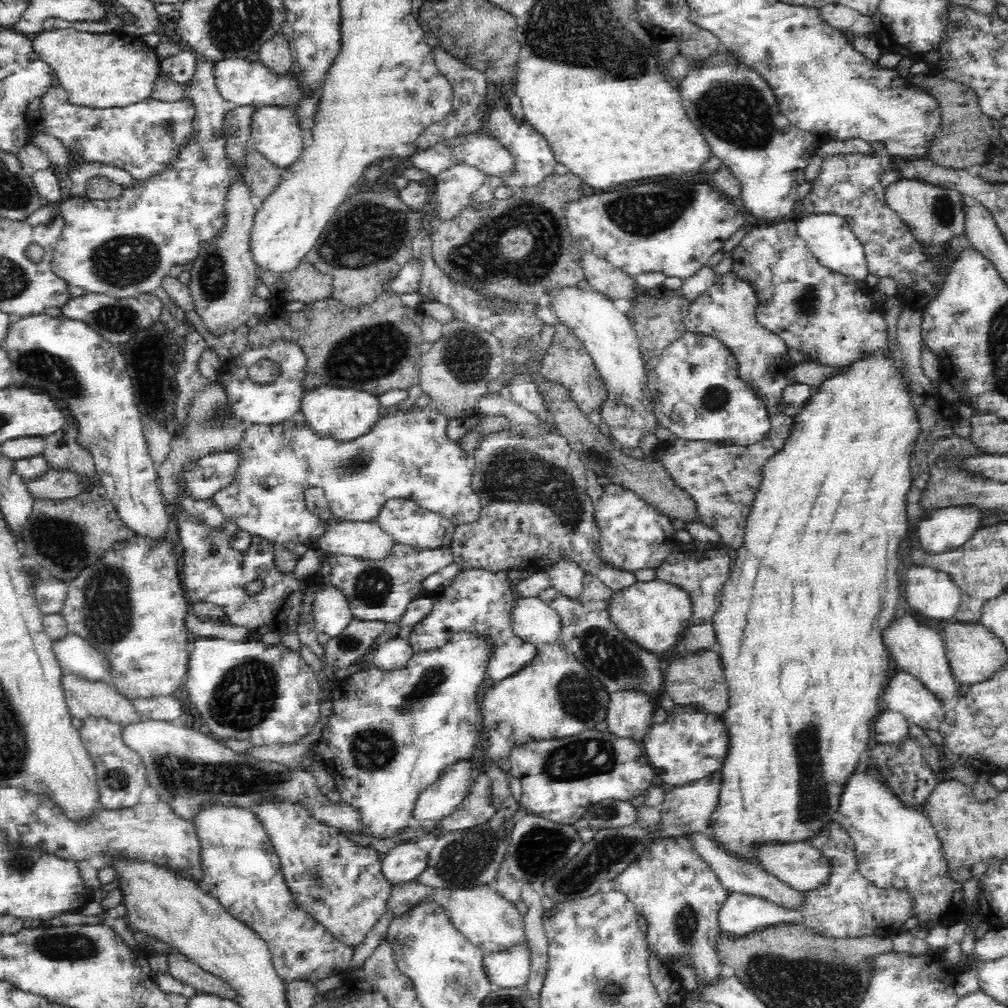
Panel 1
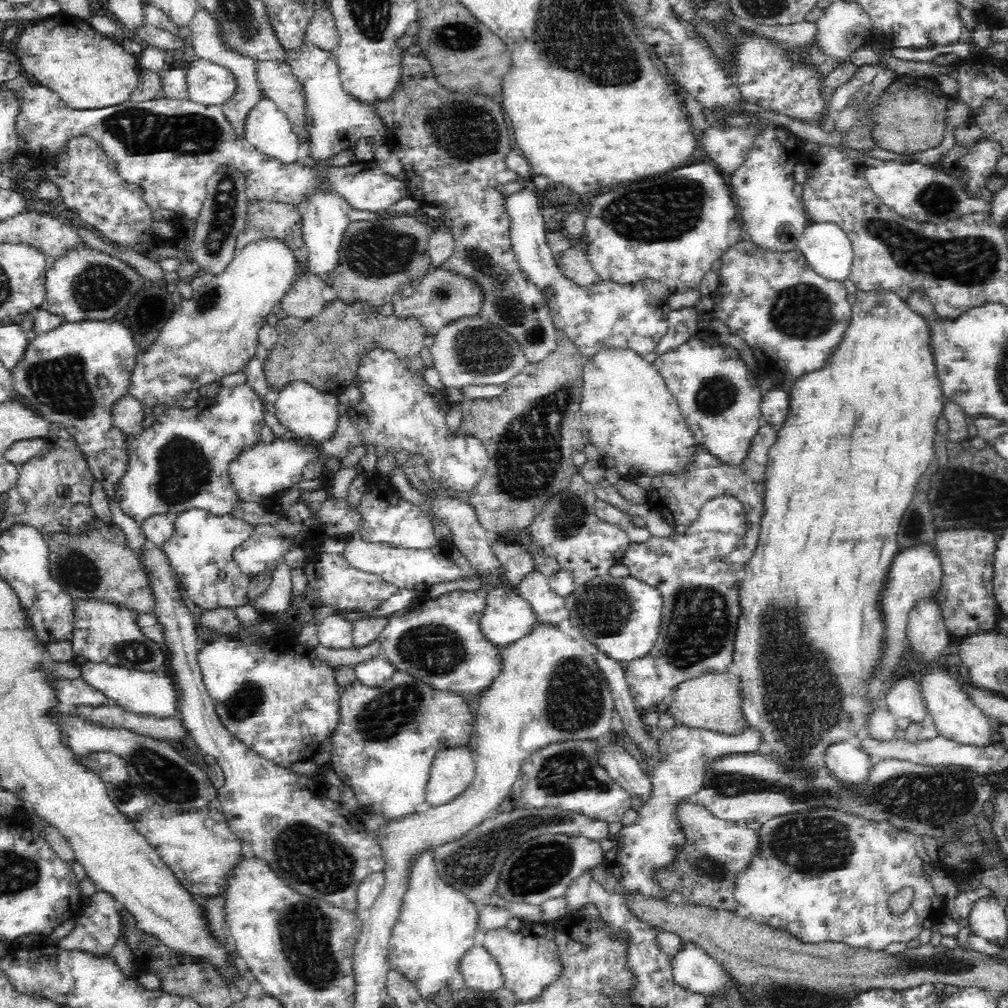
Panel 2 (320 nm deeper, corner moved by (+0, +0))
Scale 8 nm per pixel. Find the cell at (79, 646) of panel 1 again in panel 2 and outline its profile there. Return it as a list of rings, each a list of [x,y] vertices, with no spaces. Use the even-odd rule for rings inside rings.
[[[84,661],[79,668],[81,669],[81,677],[88,685],[93,686],[129,711],[160,717],[180,716],[176,709],[177,699],[174,682],[164,672],[154,674],[154,672],[145,672],[144,670],[130,670],[124,666],[113,666],[106,661]]]

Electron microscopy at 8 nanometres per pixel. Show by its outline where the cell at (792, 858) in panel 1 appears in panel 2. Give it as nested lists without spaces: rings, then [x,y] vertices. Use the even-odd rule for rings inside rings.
[[[693,799],[682,802],[678,806],[678,815],[680,815],[682,829],[686,833],[686,846],[678,854],[675,870],[663,871],[657,880],[665,888],[678,892],[686,903],[734,912],[739,905],[735,898],[738,878],[750,868],[756,854],[762,848],[762,839],[759,833],[742,823],[724,821],[712,816],[705,808],[698,806]]]

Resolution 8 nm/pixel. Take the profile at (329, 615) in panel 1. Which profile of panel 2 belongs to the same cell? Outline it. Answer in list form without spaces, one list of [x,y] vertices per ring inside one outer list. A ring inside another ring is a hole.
[[[330,614],[318,624],[318,639],[326,648],[352,648],[352,631],[352,621],[340,614]]]

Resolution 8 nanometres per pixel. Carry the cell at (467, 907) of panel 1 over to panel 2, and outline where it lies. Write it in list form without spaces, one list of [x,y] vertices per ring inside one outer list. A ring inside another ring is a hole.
[[[526,922],[520,932],[510,932],[506,926],[485,930],[482,946],[500,963],[504,986],[514,991],[520,1003],[538,998],[538,994],[556,978],[561,969],[554,930],[542,922]]]

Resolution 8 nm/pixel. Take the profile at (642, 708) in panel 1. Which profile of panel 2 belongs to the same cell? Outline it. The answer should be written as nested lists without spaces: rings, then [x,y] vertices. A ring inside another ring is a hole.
[[[720,495],[706,502],[700,511],[700,517],[697,519],[697,522],[694,522],[694,524],[692,524],[685,533],[672,532],[668,537],[657,537],[651,535],[646,542],[631,542],[628,545],[627,551],[624,553],[621,563],[630,569],[630,575],[632,575],[632,577],[637,578],[646,584],[652,585],[656,587],[656,589],[660,589],[660,593],[662,593],[662,598],[664,599],[662,624],[660,626],[658,640],[655,642],[656,646],[654,646],[654,648],[652,648],[646,656],[643,656],[643,658],[638,658],[628,664],[624,664],[626,666],[625,677],[629,686],[630,694],[632,695],[636,708],[640,712],[644,713],[647,708],[657,706],[658,702],[660,702],[662,698],[664,698],[677,684],[684,682],[686,679],[694,678],[695,676],[702,674],[705,670],[726,671],[731,669],[732,662],[734,662],[733,644],[737,629],[736,622],[738,615],[741,613],[738,608],[738,597],[736,590],[738,590],[738,580],[740,579],[740,574],[742,573],[731,570],[725,560],[727,554],[733,551],[735,547],[740,544],[741,540],[745,537],[746,531],[746,511],[742,506],[742,502],[740,502],[740,499],[732,495]]]

